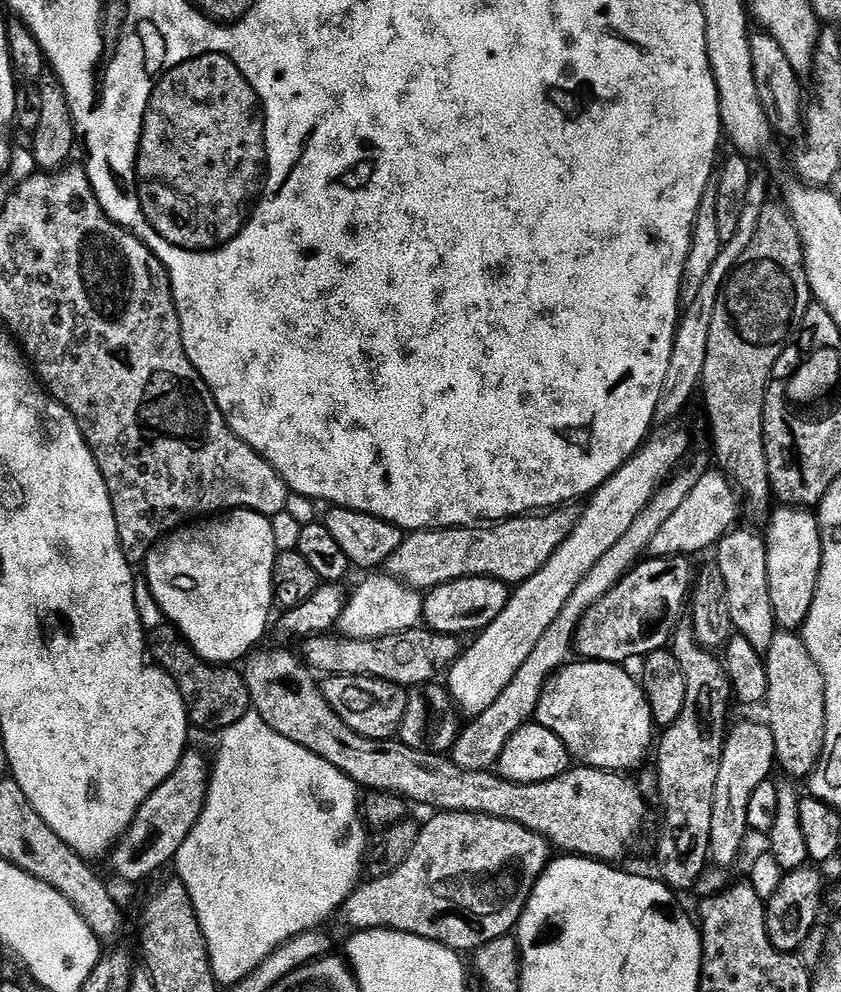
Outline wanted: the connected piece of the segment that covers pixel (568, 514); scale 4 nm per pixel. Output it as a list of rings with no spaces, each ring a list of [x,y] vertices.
[[[572,502],[539,514],[502,520],[495,526],[416,530],[409,535],[412,536],[409,540],[408,537],[401,539],[398,550],[394,550],[388,559],[386,572],[393,580],[412,590],[431,590],[463,576],[483,576],[519,586],[542,570],[554,550],[558,550],[558,546],[562,546],[564,539],[572,533],[581,515],[581,505]]]

